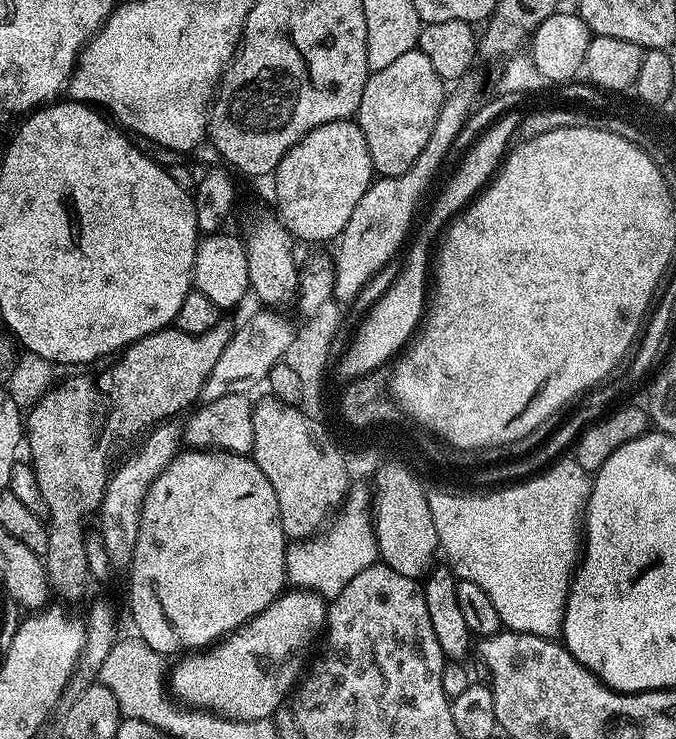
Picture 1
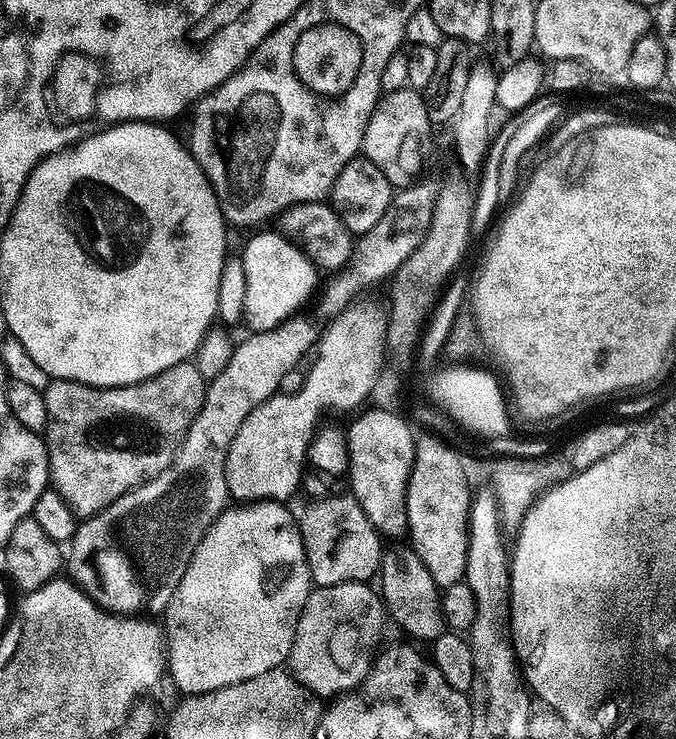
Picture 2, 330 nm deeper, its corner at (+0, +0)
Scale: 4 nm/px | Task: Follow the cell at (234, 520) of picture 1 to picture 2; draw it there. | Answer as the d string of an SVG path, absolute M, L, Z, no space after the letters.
M257 500L255 502L244 502L239 506L229 506L212 523L210 530L206 530L202 542L198 542L198 546L186 566L186 574L182 574L182 582L178 582L168 607L162 613L162 626L166 631L166 672L170 680L172 676L180 694L197 696L214 690L222 690L226 686L234 686L238 682L258 678L258 674L266 674L270 670L281 667L291 657L298 618L306 606L306 598L312 592L314 585L310 574L310 566L306 562L298 520L294 512L292 516L288 507L287 503L279 500Z

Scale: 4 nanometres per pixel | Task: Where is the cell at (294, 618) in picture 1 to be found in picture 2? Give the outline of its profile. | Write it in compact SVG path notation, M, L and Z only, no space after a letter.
M346 582L325 588L313 587L306 598L306 606L298 618L298 626L294 634L294 646L290 657L292 675L301 684L305 684L317 698L325 698L324 696L336 698L359 688L368 677L368 672L371 671L378 649L381 647L380 639L384 636L384 620L386 624L384 602L371 583Z

